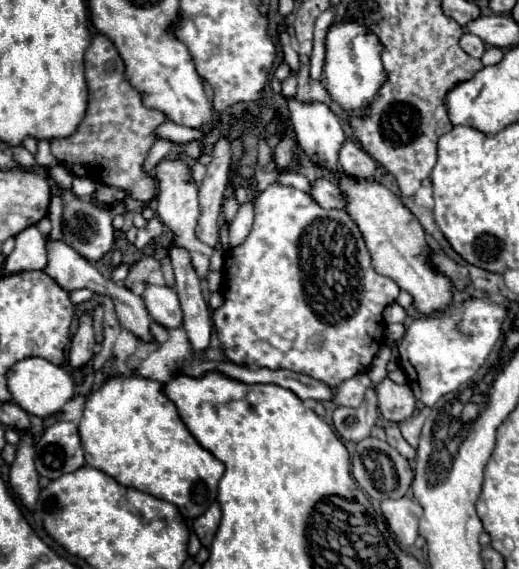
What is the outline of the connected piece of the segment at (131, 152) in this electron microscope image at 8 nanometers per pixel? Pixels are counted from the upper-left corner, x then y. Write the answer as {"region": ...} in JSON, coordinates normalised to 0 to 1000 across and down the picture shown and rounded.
{"region":[[[189,58],[177,69],[162,111],[173,156],[166,206],[143,237],[100,248],[100,272],[143,311],[170,311],[185,322],[243,336],[258,353],[285,357],[301,339],[301,315],[277,301],[277,283],[304,244],[301,223],[324,206],[274,181],[277,167],[243,142],[239,107],[208,65]]]}

